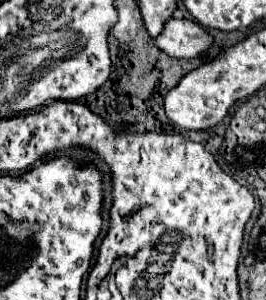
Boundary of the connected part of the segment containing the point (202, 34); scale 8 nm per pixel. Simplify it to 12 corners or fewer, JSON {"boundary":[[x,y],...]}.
{"boundary":[[169,18],[155,38],[171,58],[197,58],[213,38],[191,20]]}

